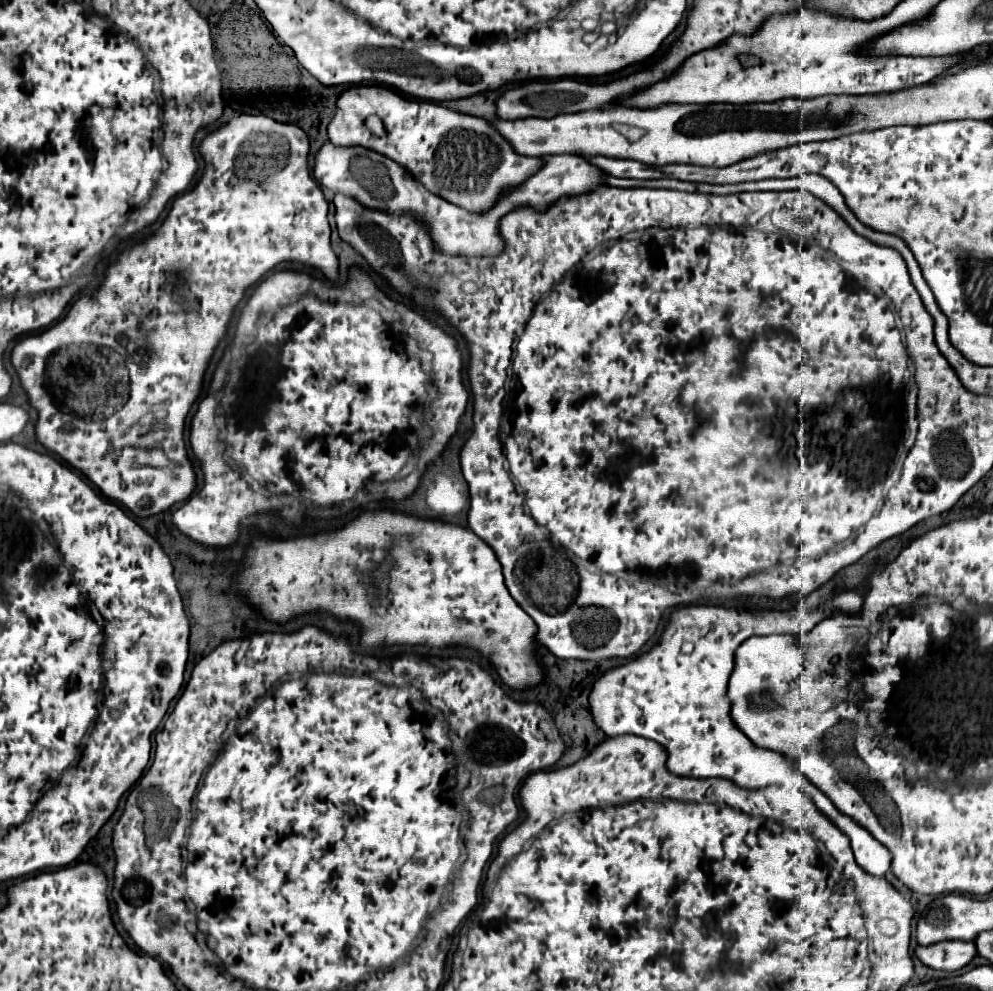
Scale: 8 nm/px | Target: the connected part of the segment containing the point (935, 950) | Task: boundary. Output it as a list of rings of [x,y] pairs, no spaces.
[[[945,940],[931,946],[915,946],[915,956],[933,970],[957,972],[977,954],[974,941]]]

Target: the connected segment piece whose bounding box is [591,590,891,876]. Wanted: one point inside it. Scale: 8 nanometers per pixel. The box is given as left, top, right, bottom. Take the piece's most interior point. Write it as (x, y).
(676, 694)

